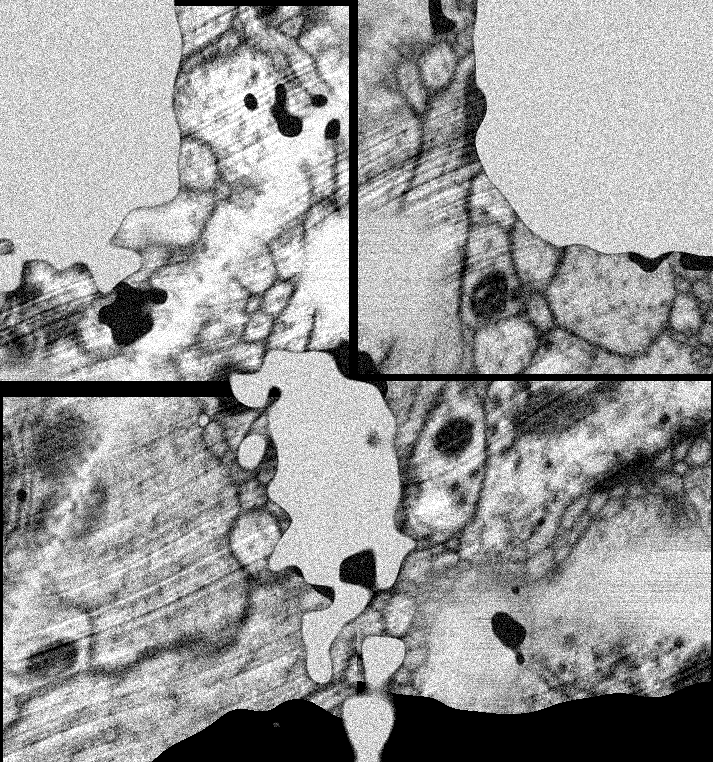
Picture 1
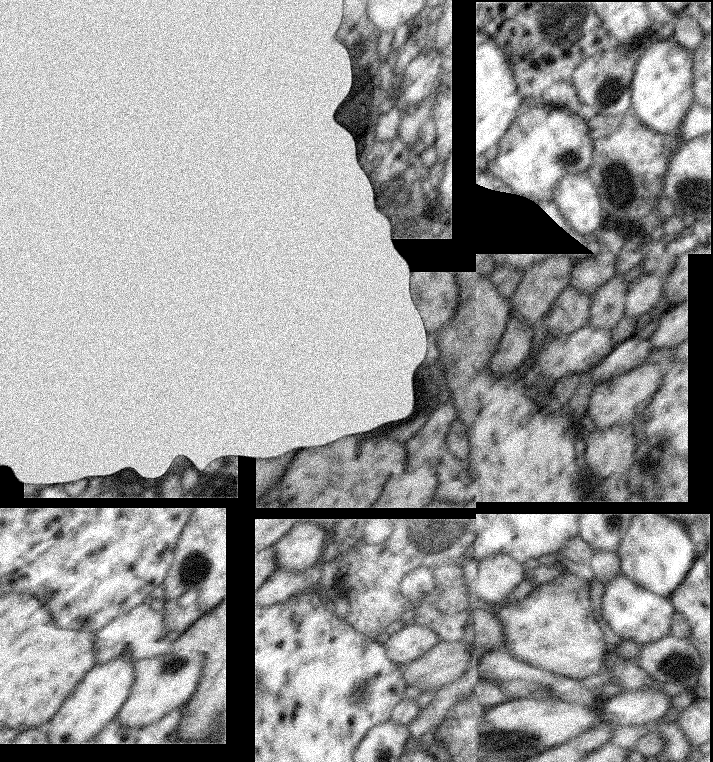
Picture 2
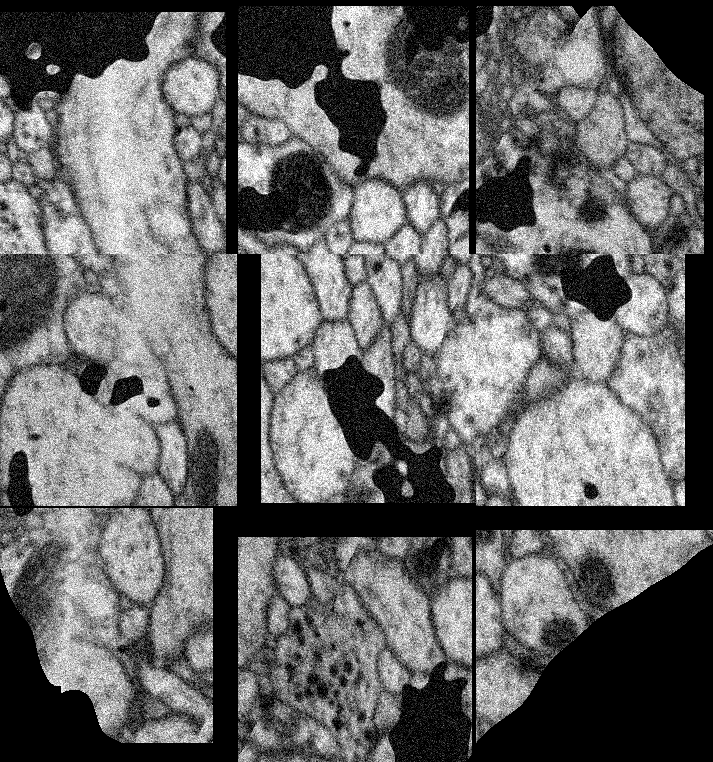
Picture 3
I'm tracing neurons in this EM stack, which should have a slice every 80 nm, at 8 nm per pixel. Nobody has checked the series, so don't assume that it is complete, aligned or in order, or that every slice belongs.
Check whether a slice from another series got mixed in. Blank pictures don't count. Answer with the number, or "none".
none

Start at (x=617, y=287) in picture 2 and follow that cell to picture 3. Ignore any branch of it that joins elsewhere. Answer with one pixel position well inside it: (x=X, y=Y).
(x=386, y=277)

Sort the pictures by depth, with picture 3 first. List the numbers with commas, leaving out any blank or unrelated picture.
3, 1, 2

